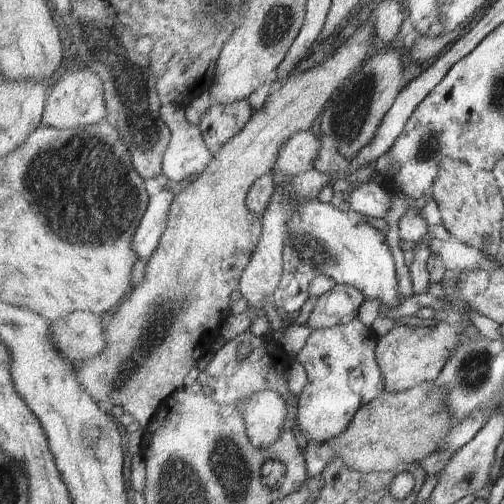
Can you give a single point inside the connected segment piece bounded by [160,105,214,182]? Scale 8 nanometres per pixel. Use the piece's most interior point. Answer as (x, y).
(188, 153)

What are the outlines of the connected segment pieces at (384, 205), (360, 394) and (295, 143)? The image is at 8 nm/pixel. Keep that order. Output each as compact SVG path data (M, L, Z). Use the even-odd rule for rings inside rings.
M367 182L355 187L344 198L349 203L349 208L369 219L381 219L387 218L387 212L391 210L392 196L379 183Z
M361 320L344 326L317 329L295 360L307 372L308 383L298 404L298 426L307 441L329 444L348 429L355 415L386 390L382 367L377 357L379 337Z
M310 131L294 134L280 150L273 172L298 175L315 169L321 150L321 142Z

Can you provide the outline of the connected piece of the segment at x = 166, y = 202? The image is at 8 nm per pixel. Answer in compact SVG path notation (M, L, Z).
M164 188L150 197L147 212L143 215L141 225L134 236L135 254L139 254L139 258L149 260L151 254L157 250L159 240L168 224L168 208L174 196L167 188Z

